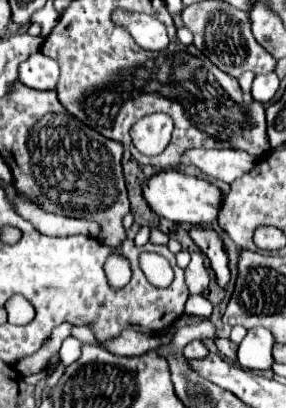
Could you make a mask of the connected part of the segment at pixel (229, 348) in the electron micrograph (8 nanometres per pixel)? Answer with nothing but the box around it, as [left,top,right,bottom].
[215,338,237,360]

